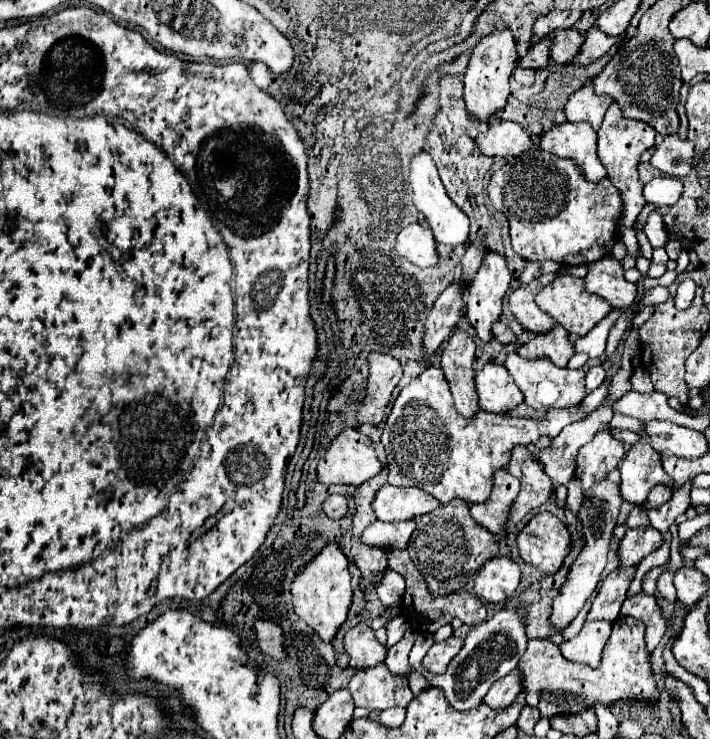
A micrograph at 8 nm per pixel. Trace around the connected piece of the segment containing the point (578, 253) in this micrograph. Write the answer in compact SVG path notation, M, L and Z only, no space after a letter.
M531 149L493 173L489 183L489 197L493 207L507 215L513 249L527 261L553 259L565 267L587 265L611 255L611 249L619 239L621 195L617 187L613 187L607 177L599 183L587 181L573 163L567 163L567 159L559 159L555 155L547 155L541 149Z

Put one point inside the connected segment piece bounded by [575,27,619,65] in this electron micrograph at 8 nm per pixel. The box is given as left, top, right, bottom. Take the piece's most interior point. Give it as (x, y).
(596, 44)

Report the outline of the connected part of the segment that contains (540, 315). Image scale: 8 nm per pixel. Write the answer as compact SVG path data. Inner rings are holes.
M557 273L553 275L541 275L539 279L531 281L529 285L521 285L513 295L509 295L509 307L515 313L515 317L531 331L531 333L545 333L551 331L551 327L555 327L555 319L549 317L545 311L541 311L535 303L535 295L547 287L553 279L557 277Z

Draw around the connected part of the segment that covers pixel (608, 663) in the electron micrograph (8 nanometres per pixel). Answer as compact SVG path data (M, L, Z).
M619 617L613 623L613 631L603 649L601 663L595 669L591 669L589 665L567 661L561 655L559 647L553 645L549 639L529 639L527 651L519 661L519 669L525 675L523 689L527 691L527 703L531 707L539 707L541 717L545 719L551 719L557 715L569 715L569 713L575 715L575 713L581 713L583 709L593 709L595 703L601 703L605 707L613 707L617 701L643 701L651 707L657 707L659 703L659 689L651 671L651 653L647 651L647 645L645 645L645 625L635 617Z

